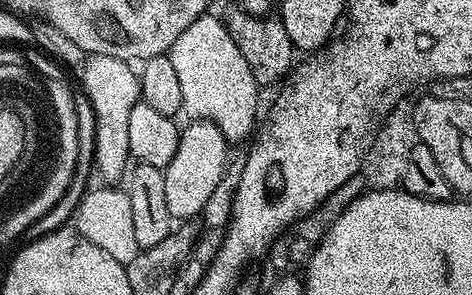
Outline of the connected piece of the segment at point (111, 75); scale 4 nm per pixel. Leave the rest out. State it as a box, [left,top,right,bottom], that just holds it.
[81,55,140,184]

